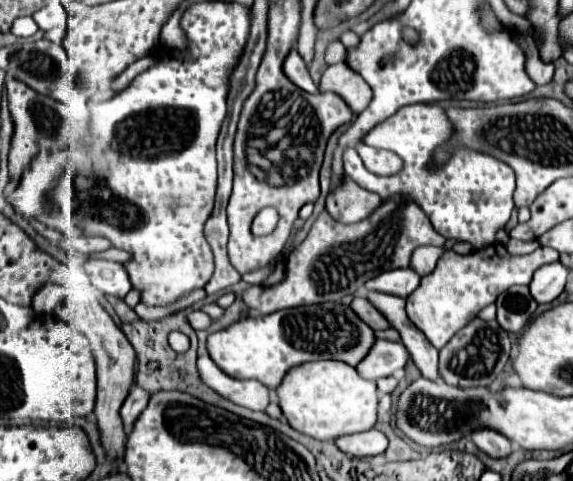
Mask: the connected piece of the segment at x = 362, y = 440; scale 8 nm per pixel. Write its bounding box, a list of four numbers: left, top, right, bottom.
[335,428,387,456]

